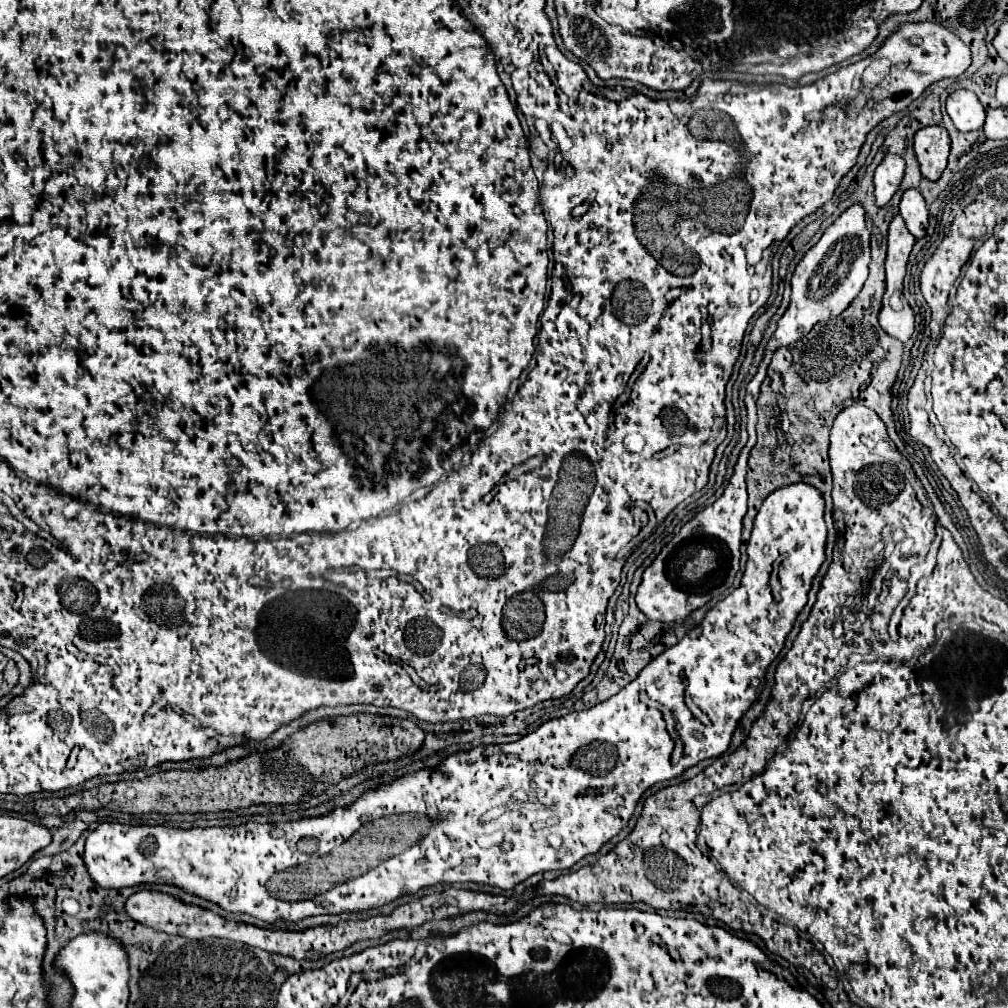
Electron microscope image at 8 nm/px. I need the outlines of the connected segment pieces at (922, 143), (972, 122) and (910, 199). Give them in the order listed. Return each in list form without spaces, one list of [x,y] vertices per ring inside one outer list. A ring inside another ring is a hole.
[[[929,125],[915,133],[915,153],[921,163],[923,177],[937,181],[943,169],[947,167],[949,157],[949,133],[941,125]]]
[[[955,89],[947,97],[947,113],[959,131],[977,131],[985,123],[985,109],[969,89]]]
[[[907,189],[903,193],[901,199],[901,215],[905,219],[907,229],[913,233],[913,237],[925,237],[925,229],[927,229],[927,217],[929,217],[929,209],[927,203],[921,195],[919,189]]]

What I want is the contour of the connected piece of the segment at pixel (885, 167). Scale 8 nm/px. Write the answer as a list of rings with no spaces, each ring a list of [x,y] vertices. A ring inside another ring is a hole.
[[[891,153],[885,155],[885,159],[875,169],[875,177],[873,177],[877,205],[885,205],[895,195],[901,179],[903,179],[903,173],[905,173],[903,157],[891,155]]]

